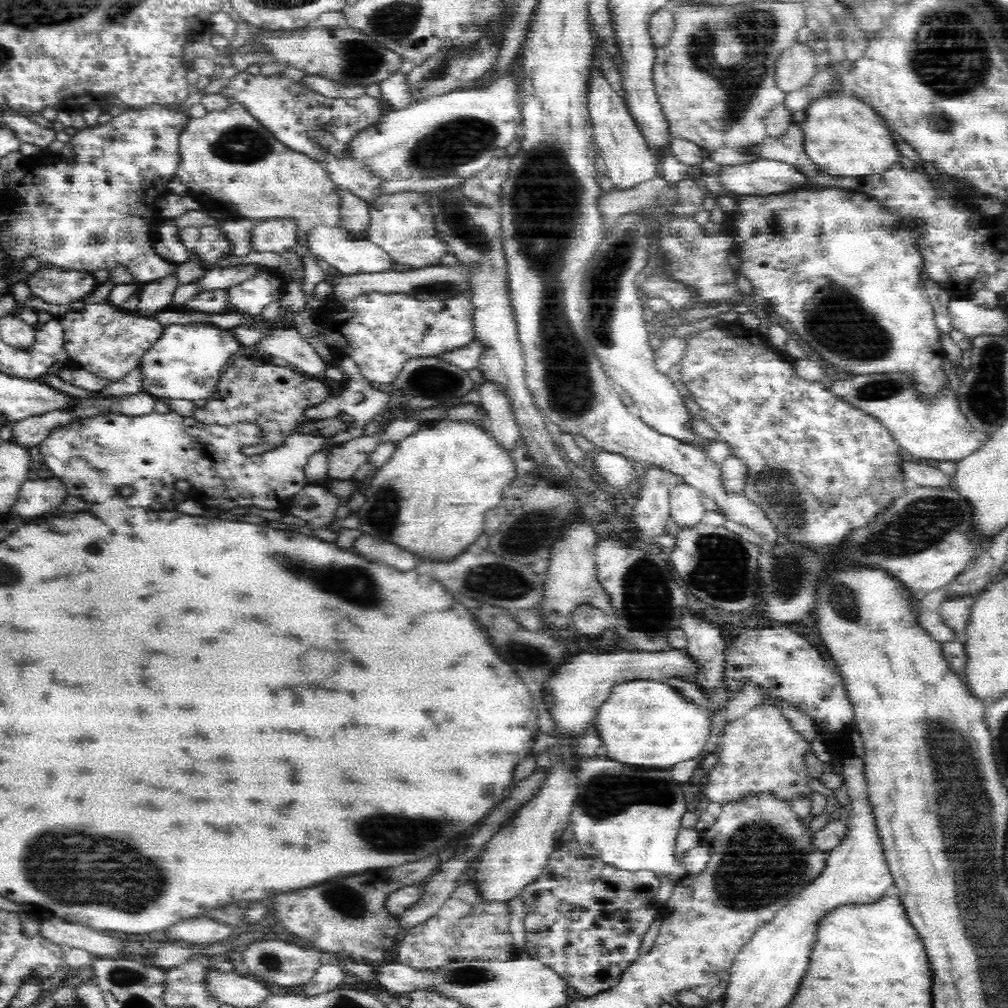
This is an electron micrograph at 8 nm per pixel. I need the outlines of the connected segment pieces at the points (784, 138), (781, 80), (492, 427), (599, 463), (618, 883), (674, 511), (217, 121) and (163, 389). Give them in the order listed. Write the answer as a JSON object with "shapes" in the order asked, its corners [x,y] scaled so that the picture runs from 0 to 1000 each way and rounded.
{"shapes":[[[[795,116],[791,121],[785,121],[782,129],[771,136],[760,136],[756,143],[750,143],[746,147],[746,154],[752,154],[754,158],[772,159],[788,164],[796,173],[802,175],[813,175],[810,164],[802,159],[802,153],[798,146],[798,131]]],[[[805,42],[789,43],[770,60],[771,87],[779,92],[795,89],[811,73],[810,52]]],[[[488,379],[474,382],[474,387],[477,393],[476,401],[483,410],[484,430],[490,433],[496,441],[509,448],[516,433],[516,423],[512,421],[504,394],[500,393],[496,386],[492,386]]],[[[594,447],[587,449],[586,453],[586,466],[590,466],[595,473],[611,485],[625,484],[627,478],[633,474],[633,468],[627,461],[628,458],[617,450]]],[[[569,831],[557,834],[546,847],[540,865],[518,884],[522,904],[520,944],[546,959],[577,990],[606,982],[634,949],[639,927],[657,906],[658,897],[651,892],[654,881],[655,870],[647,864],[619,865],[580,848]]],[[[685,480],[669,483],[665,490],[666,515],[673,523],[688,523],[700,516],[696,491]]],[[[229,97],[226,98],[227,105],[223,109],[210,109],[202,116],[193,117],[190,116],[187,119],[187,125],[183,127],[183,131],[179,131],[178,147],[180,154],[180,161],[177,163],[177,169],[175,169],[175,177],[180,179],[186,186],[186,193],[188,196],[193,196],[198,202],[198,208],[206,208],[208,211],[219,209],[219,204],[225,202],[230,204],[230,208],[234,208],[234,212],[238,214],[244,214],[244,216],[258,218],[258,216],[273,217],[290,215],[294,219],[294,243],[304,244],[305,232],[308,231],[310,226],[316,226],[317,223],[323,224],[338,224],[337,218],[337,193],[336,186],[330,182],[328,175],[321,169],[321,166],[317,164],[313,159],[306,156],[304,153],[293,151],[286,145],[278,142],[277,139],[272,137],[272,134],[253,116],[244,109],[243,105],[240,105],[236,101],[231,101]]],[[[208,320],[169,321],[162,325],[161,331],[151,342],[151,345],[141,353],[138,359],[141,369],[142,389],[151,392],[155,396],[183,395],[185,397],[196,397],[210,395],[210,389],[215,387],[218,374],[227,365],[228,360],[241,344],[229,327],[216,324]]]]}

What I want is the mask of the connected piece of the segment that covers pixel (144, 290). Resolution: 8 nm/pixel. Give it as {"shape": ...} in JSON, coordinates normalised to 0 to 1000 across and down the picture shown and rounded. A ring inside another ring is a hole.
{"shape":[[[169,271],[158,279],[144,281],[140,285],[133,312],[139,314],[149,314],[163,307],[169,306],[173,290],[179,284],[175,271]]]}

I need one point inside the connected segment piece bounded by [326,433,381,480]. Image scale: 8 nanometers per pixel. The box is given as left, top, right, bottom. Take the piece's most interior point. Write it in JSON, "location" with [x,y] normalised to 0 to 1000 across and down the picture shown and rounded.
{"location":[340,456]}

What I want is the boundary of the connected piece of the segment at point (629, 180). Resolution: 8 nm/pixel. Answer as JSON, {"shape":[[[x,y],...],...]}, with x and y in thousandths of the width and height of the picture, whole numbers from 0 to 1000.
{"shape":[[[591,64],[586,75],[586,88],[582,95],[588,127],[588,141],[590,146],[595,149],[596,157],[600,160],[603,171],[601,180],[607,182],[607,186],[611,188],[627,188],[631,184],[653,175],[652,155],[647,152],[646,147],[639,140],[635,128],[621,107],[620,100],[613,95],[605,81],[600,79],[593,69],[593,64]]]}

